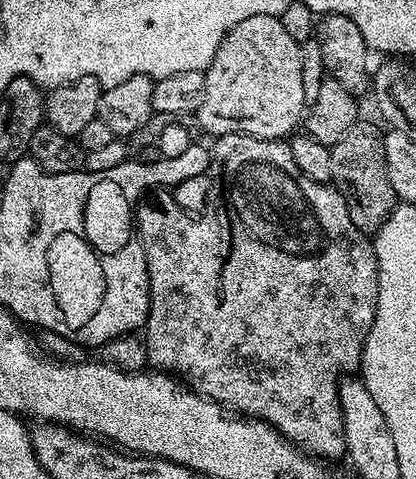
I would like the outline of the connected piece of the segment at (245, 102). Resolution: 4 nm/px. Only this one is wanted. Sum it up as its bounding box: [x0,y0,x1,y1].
[198,16,306,140]

